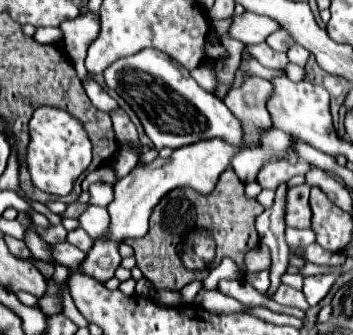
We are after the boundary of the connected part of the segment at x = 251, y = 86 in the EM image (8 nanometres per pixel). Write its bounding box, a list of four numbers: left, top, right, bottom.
[223,76,273,142]

